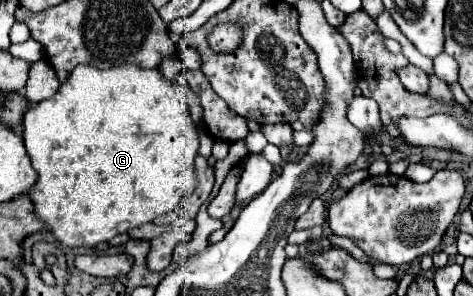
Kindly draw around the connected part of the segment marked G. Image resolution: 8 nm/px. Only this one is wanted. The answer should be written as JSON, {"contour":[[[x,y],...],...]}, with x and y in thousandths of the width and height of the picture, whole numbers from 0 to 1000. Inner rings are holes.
{"contour":[[[163,220],[150,247],[150,260],[125,294],[125,307],[78,355],[70,355],[53,395],[49,395],[49,476],[57,497],[57,517],[66,530],[66,557],[78,578],[78,611],[61,645],[70,720],[87,753],[99,760],[99,774],[112,787],[112,801],[137,828],[137,834],[201,834],[218,814],[235,814],[252,787],[268,787],[302,753],[323,747],[328,733],[357,720],[370,706],[370,693],[400,659],[412,639],[412,524],[421,503],[421,470],[412,443],[412,416],[400,389],[400,355],[391,341],[387,301],[353,280],[336,233],[302,233],[302,226],[239,226],[239,233],[205,233],[188,220]]]}

